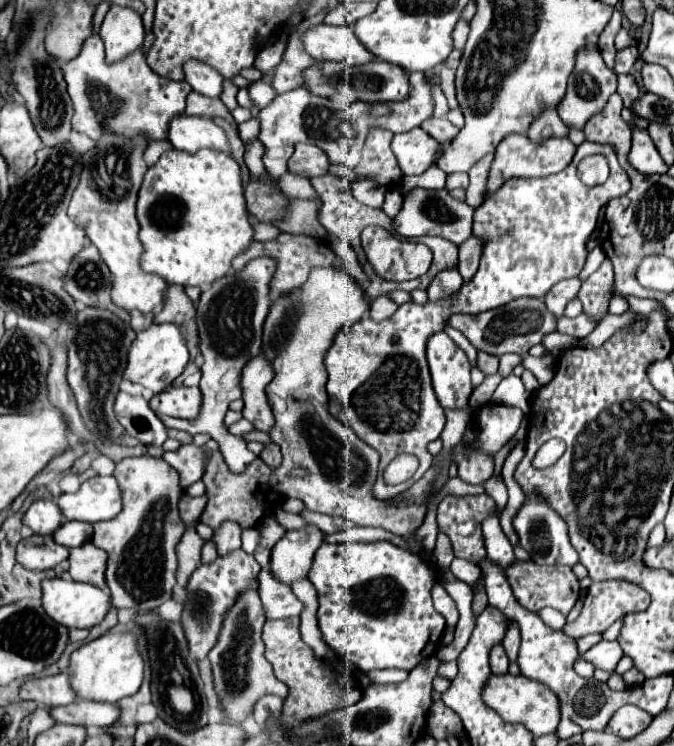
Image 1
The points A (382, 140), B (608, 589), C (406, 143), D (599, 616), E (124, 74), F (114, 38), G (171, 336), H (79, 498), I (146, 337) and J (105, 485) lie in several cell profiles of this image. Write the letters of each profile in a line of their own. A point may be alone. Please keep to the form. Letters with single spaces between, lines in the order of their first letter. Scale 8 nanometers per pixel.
A
B D
C
E
F
G I
H J

